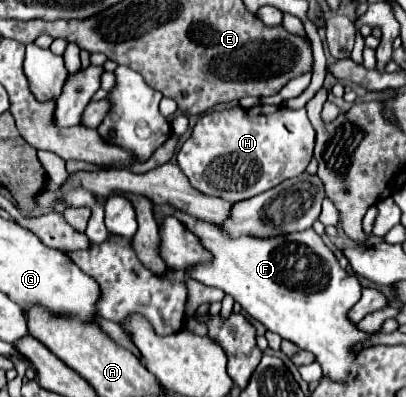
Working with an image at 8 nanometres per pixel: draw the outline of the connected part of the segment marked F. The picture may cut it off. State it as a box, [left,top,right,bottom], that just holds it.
[153,204,371,380]

